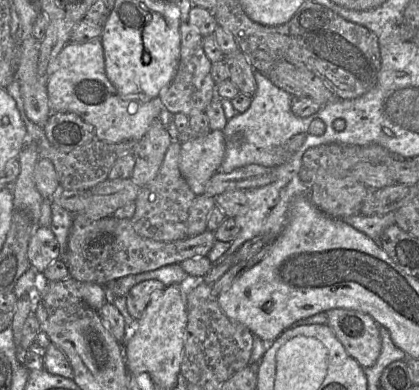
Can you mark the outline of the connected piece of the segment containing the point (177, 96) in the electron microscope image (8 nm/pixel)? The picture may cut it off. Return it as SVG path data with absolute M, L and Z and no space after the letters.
M181 22L180 34L180 60L176 73L171 82L160 91L158 97L172 114L183 113L189 116L205 111L212 99L217 96L215 92L217 84L211 76L212 62L206 56L202 46L203 37L188 22Z

